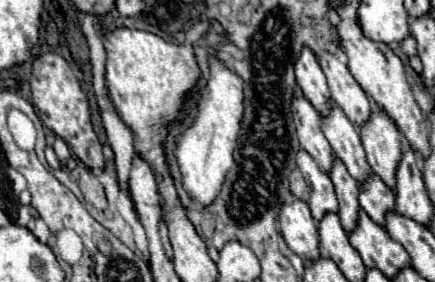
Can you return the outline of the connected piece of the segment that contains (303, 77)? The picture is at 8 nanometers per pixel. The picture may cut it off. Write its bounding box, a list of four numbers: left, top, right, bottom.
[296,50,332,116]

